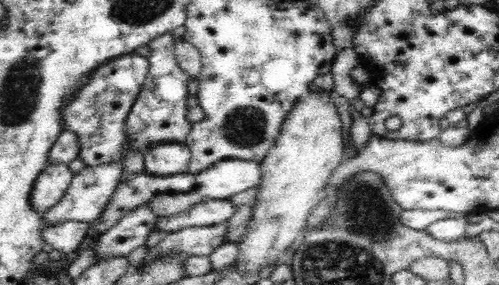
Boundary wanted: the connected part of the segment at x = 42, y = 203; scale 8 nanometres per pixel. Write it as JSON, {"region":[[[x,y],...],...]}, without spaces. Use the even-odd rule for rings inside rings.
{"region":[[[67,163],[47,164],[35,179],[30,193],[30,204],[39,214],[53,207],[71,185],[73,172]]]}

